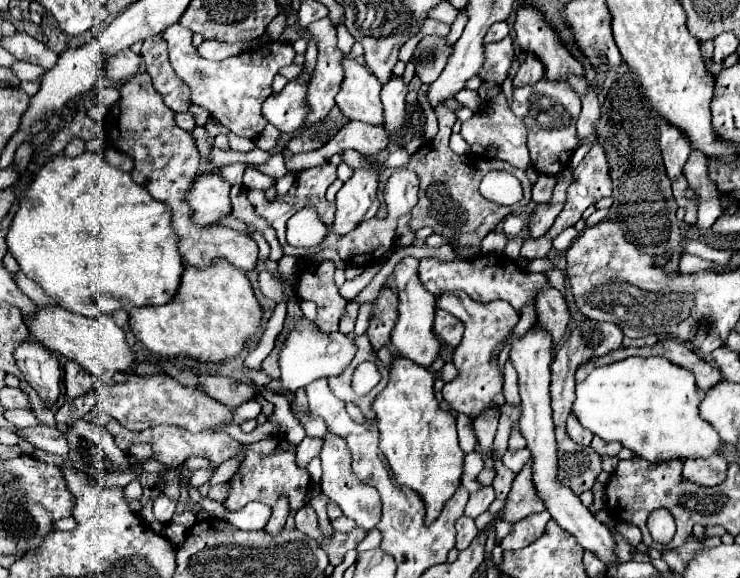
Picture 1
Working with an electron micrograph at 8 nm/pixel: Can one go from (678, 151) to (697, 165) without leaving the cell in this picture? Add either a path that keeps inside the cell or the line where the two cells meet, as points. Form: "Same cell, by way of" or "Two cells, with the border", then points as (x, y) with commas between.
Two cells, with the border (684, 177), (683, 170), (685, 164), (687, 163), (687, 160), (689, 159), (689, 154), (692, 151)

